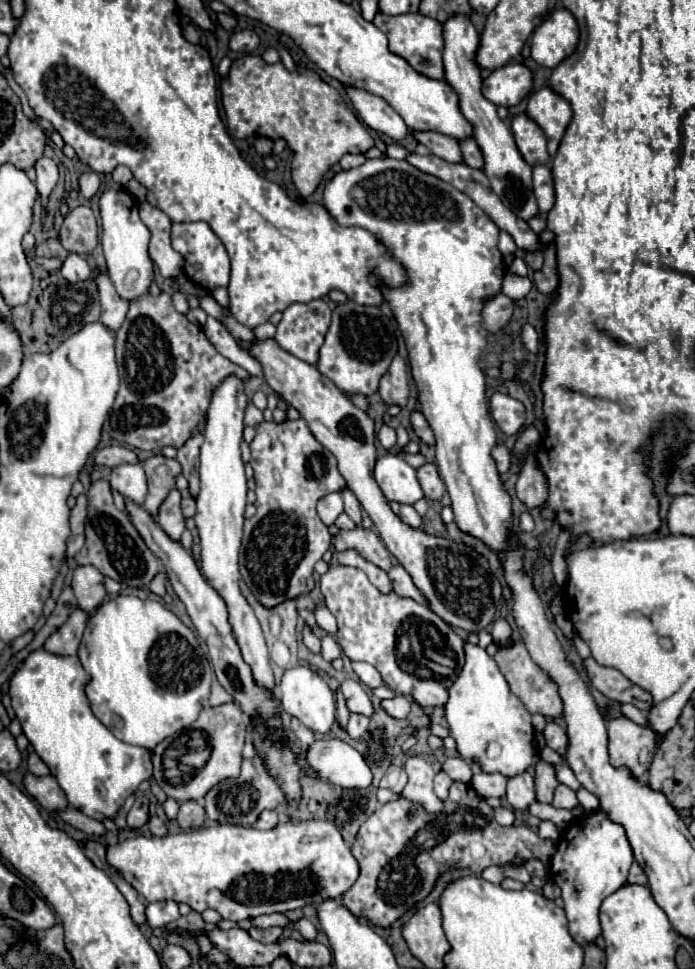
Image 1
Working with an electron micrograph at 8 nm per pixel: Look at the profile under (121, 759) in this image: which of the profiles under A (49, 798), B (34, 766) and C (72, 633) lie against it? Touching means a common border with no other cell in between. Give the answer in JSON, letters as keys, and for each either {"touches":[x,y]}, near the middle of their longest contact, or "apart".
{"A":{"touches":[60,788]},"B":{"touches":[43,761]},"C":{"touches":[58,654]}}

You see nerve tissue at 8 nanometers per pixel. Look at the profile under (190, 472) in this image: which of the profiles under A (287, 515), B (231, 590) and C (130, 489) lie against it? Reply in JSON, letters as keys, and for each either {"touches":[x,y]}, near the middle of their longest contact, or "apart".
{"A":"apart","B":{"touches":[199,464]},"C":"apart"}

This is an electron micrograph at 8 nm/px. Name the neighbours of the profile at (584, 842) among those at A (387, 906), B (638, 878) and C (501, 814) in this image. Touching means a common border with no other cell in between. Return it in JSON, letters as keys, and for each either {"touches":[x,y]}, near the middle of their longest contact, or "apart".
{"A":{"touches":[554,853]},"B":{"touches":[628,872]},"C":"apart"}

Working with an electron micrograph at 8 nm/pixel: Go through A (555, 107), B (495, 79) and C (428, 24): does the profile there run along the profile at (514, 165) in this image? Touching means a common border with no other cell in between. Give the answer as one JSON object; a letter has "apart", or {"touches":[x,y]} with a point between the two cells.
{"A":"apart","B":{"touches":[484,96]},"C":{"touches":[441,50]}}

